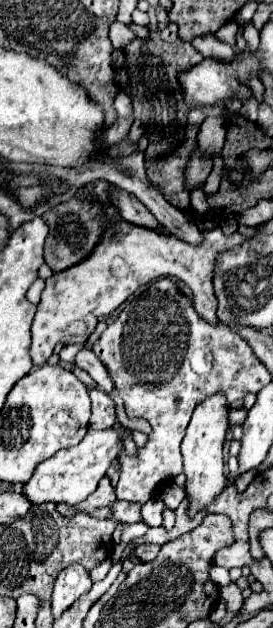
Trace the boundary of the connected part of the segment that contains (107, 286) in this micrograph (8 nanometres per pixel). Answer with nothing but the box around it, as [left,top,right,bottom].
[30,218,246,366]

